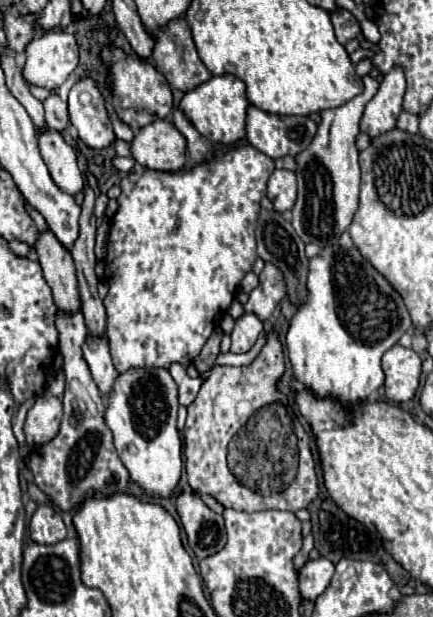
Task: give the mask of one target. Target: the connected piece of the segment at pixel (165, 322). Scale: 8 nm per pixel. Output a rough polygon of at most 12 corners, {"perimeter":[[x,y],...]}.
{"perimeter":[[253,145],[121,179],[113,365],[189,365],[257,259]]}

